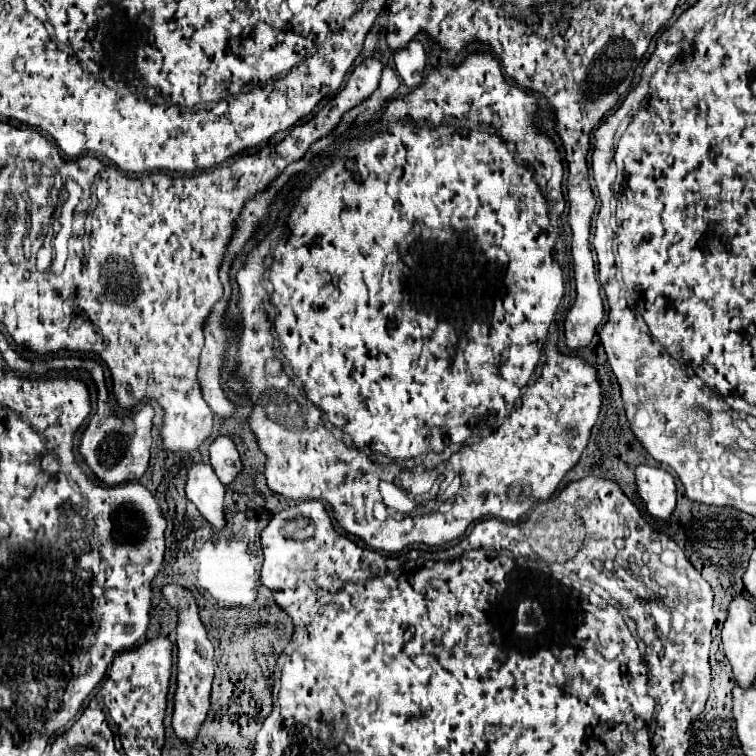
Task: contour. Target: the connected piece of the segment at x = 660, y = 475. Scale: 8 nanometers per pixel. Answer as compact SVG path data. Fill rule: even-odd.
M640 464L636 468L636 484L638 484L638 494L646 502L648 512L660 522L670 520L670 516L676 510L674 478L666 470Z

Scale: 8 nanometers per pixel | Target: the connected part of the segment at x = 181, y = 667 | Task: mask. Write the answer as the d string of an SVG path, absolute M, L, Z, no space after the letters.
M166 584L162 588L164 600L178 608L178 670L176 670L176 696L174 696L174 718L172 728L180 740L196 740L208 710L210 710L210 690L214 680L214 648L208 640L206 628L200 622L198 606L190 590L178 584Z

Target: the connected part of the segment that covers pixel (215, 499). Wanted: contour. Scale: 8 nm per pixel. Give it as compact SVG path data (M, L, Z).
M198 462L188 470L186 496L200 510L200 514L218 530L226 526L224 494L226 488L220 484L210 464Z

